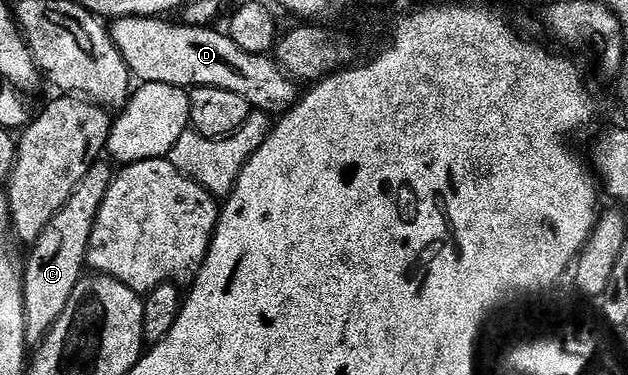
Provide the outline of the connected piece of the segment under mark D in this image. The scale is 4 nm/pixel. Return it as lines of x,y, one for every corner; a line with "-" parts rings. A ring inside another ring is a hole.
156,16
116,18
110,23
113,44
140,83
225,88
225,92
237,92
252,108
268,116
282,116
299,101
300,87
276,64
274,57
237,48
230,34
222,29
167,21
171,20

